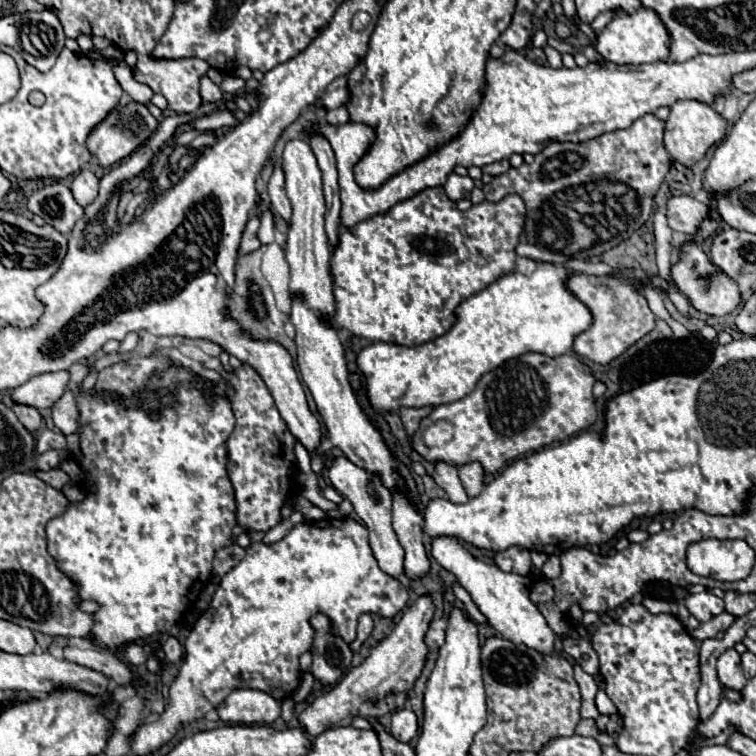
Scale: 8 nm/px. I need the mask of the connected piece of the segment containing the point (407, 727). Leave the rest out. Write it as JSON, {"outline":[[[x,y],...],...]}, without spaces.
{"outline":[[[402,708],[396,710],[392,716],[392,724],[390,724],[390,734],[400,740],[400,742],[410,742],[418,732],[418,722],[416,722],[416,714],[410,708]]]}

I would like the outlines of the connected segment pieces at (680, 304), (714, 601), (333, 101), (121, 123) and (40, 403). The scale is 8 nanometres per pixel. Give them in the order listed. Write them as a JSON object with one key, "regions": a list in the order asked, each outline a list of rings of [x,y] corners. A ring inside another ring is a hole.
{"regions":[[[[670,280],[670,290],[668,290],[670,294],[668,294],[668,298],[674,302],[674,306],[678,308],[678,312],[682,314],[682,316],[686,316],[686,318],[690,318],[690,314],[688,314],[688,310],[690,310],[690,302],[676,290],[676,286],[672,284],[672,280]]],[[[702,592],[702,594],[690,594],[686,598],[686,608],[690,610],[690,614],[700,620],[700,622],[708,622],[710,618],[714,618],[716,614],[720,614],[724,610],[724,600],[714,596],[712,592]]],[[[348,75],[340,76],[327,87],[325,94],[321,98],[322,106],[325,109],[337,108],[348,101],[347,81]]],[[[130,100],[126,102],[126,106],[118,106],[116,110],[112,110],[108,118],[90,134],[88,148],[98,158],[100,166],[108,168],[114,162],[122,160],[124,156],[128,156],[130,152],[134,152],[142,142],[146,142],[146,138],[156,130],[156,126],[158,126],[158,120],[148,112],[146,106]]],[[[48,372],[48,374],[38,374],[30,378],[30,382],[14,388],[8,396],[8,400],[24,404],[24,406],[34,406],[38,410],[42,408],[52,408],[54,402],[64,394],[66,384],[68,384],[68,372]]]]}

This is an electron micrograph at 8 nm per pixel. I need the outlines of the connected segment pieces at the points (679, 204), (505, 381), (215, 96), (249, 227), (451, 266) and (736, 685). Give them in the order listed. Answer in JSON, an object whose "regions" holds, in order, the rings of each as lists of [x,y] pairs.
{"regions":[[[[676,196],[668,200],[668,226],[680,234],[694,236],[698,232],[698,226],[708,216],[708,206],[698,202],[692,196]]],[[[536,352],[522,354],[510,362],[504,362],[496,370],[484,374],[474,392],[452,404],[436,406],[412,434],[412,448],[428,462],[450,462],[452,466],[464,466],[466,462],[480,462],[484,474],[496,474],[508,462],[526,456],[530,450],[538,450],[556,442],[564,442],[574,434],[590,428],[596,420],[594,388],[596,378],[588,374],[582,362],[574,356],[544,356]]],[[[204,76],[200,80],[200,96],[202,96],[204,104],[206,102],[218,102],[222,98],[222,90],[208,76]]],[[[252,214],[252,218],[250,218],[248,224],[246,224],[246,230],[244,230],[244,234],[242,234],[240,254],[250,254],[250,252],[254,252],[254,250],[258,250],[258,248],[262,246],[260,240],[256,238],[258,228],[260,228],[260,218],[258,218],[258,214]]],[[[426,188],[426,190],[418,192],[414,198],[408,198],[408,200],[402,200],[402,202],[394,204],[390,210],[386,210],[386,214],[374,214],[374,218],[366,218],[366,220],[358,222],[356,226],[348,228],[340,236],[338,244],[334,246],[332,258],[330,258],[330,272],[332,272],[332,278],[334,278],[334,300],[336,300],[334,318],[330,318],[332,326],[336,330],[342,330],[342,328],[350,330],[358,338],[366,338],[366,340],[372,340],[372,342],[400,344],[400,346],[418,346],[418,344],[424,344],[428,340],[434,340],[434,338],[442,336],[454,324],[454,308],[462,300],[466,300],[474,292],[486,288],[490,282],[498,280],[502,274],[512,270],[514,260],[516,260],[514,248],[516,248],[518,236],[522,232],[522,226],[524,226],[524,202],[522,202],[522,198],[518,198],[518,194],[510,194],[510,196],[502,198],[502,202],[496,202],[496,204],[482,202],[482,204],[472,206],[466,212],[460,212],[456,208],[456,204],[450,202],[450,198],[446,198],[442,188]]],[[[734,648],[724,650],[722,656],[718,658],[718,678],[720,678],[722,686],[734,688],[734,690],[744,688],[746,678],[744,678],[744,672],[742,672],[740,654]]]]}

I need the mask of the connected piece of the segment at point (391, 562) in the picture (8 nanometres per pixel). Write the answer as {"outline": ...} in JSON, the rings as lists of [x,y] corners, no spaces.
{"outline":[[[334,458],[332,460],[332,466],[330,466],[330,482],[332,486],[352,502],[354,506],[354,512],[364,520],[366,528],[370,530],[370,546],[372,546],[372,552],[378,560],[378,566],[390,574],[390,576],[398,576],[402,570],[404,570],[404,550],[398,542],[398,536],[392,528],[392,496],[390,492],[382,486],[380,478],[354,466],[350,460],[346,458]]]}

